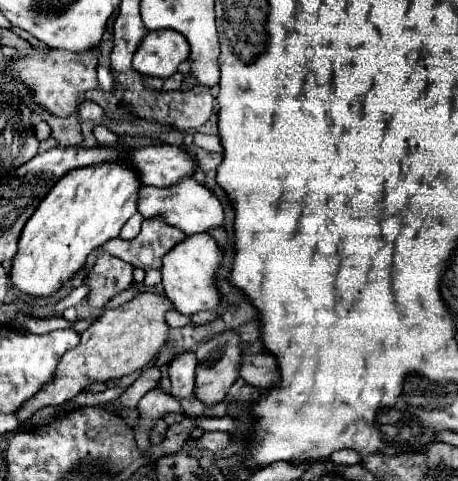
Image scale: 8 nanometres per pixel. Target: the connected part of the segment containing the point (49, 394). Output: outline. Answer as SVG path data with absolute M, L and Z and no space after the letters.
M143 292L123 306L105 308L101 316L85 332L81 332L79 346L67 350L67 354L61 358L59 370L55 372L55 382L51 382L51 386L43 386L43 390L39 390L35 398L27 400L17 410L19 420L29 420L33 412L45 406L65 404L95 380L107 382L125 374L133 374L137 370L145 370L153 362L155 354L167 344L169 324L165 322L165 314L169 310L173 310L173 302L169 302L163 292Z

